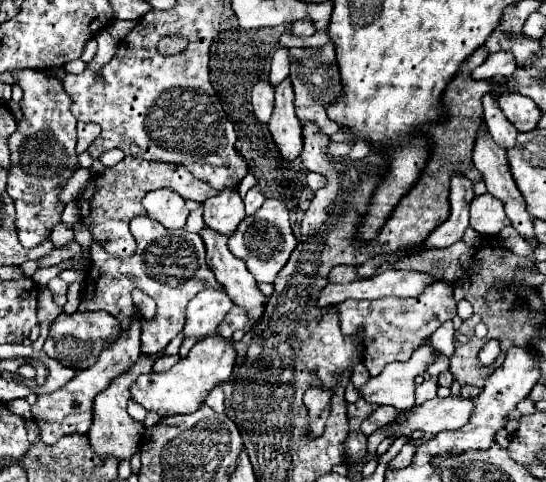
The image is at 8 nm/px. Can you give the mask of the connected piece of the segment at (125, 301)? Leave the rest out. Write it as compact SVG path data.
M137 216L131 220L131 234L137 242L137 250L129 258L111 256L99 242L93 240L89 254L89 272L87 272L87 298L81 300L79 312L97 312L105 310L113 314L123 328L129 326L129 318L135 314L131 304L131 290L141 288L157 302L157 314L151 322L141 324L141 352L155 354L161 352L181 330L183 314L187 302L201 290L213 288L223 290L215 274L205 262L205 244L199 234L191 234L183 228L167 230L157 222L151 222L147 216Z

